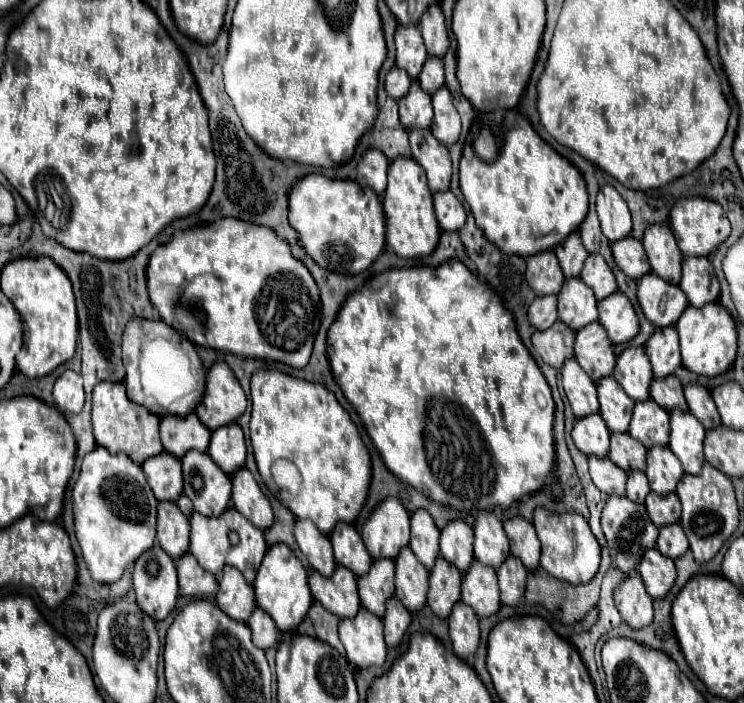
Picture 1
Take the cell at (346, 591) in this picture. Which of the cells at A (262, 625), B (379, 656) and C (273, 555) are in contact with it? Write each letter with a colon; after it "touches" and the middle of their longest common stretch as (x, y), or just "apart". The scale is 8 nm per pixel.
A: apart
B: touches (352, 617)
C: touches (309, 586)

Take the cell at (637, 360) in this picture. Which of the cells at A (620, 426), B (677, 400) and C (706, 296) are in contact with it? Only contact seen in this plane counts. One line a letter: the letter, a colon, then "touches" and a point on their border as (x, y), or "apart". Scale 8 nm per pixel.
A: touches (623, 389)
B: touches (650, 388)
C: apart

